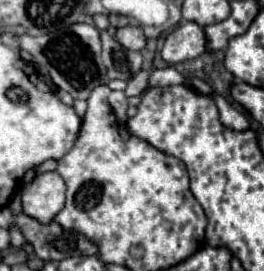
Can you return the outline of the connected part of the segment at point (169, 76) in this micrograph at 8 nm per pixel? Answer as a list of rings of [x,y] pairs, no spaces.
[[[167,67],[167,69],[155,69],[155,71],[151,71],[151,77],[149,77],[149,85],[159,85],[159,87],[163,87],[163,85],[177,85],[177,83],[183,83],[185,81],[185,77],[179,73],[179,71],[175,71],[173,67]]]

